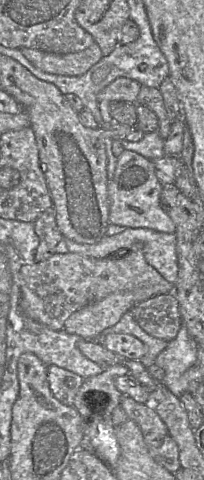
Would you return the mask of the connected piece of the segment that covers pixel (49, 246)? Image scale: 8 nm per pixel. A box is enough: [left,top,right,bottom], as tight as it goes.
[34,207,64,262]

